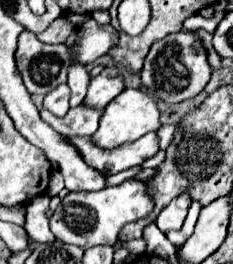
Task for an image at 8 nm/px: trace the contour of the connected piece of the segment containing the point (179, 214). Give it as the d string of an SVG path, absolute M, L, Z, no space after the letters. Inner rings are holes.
M183 192L181 196L177 196L171 204L167 204L161 214L157 216L157 226L161 232L167 230L179 230L187 218L187 210L191 206L191 196L187 192Z

